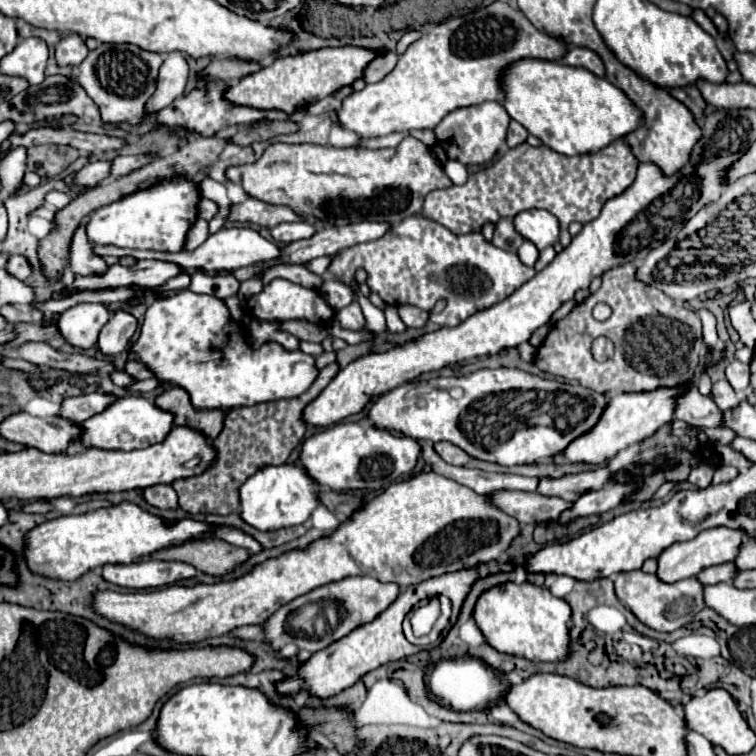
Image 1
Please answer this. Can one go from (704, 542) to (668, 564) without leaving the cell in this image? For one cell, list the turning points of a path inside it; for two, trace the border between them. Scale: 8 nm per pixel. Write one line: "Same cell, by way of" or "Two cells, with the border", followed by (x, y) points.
Same cell, by way of (686, 552)

